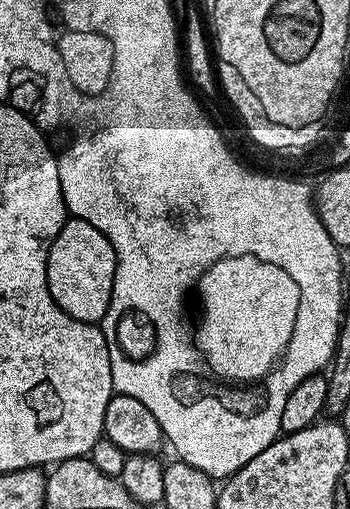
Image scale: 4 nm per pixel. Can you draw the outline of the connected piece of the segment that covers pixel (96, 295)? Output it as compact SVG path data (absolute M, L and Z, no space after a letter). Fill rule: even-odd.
M69 217L48 251L47 286L55 304L76 321L101 323L109 309L115 273L116 255L110 240L90 222Z

